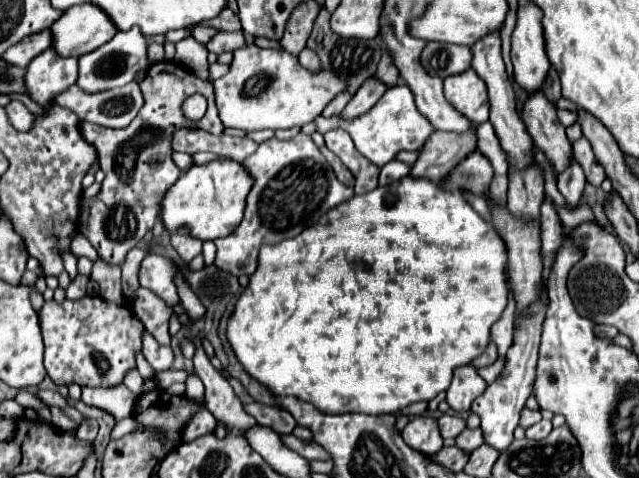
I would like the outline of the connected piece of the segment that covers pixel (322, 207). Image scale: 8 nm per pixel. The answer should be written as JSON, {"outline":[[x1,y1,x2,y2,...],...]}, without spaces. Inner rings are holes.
{"outline":[[298,134,284,142,278,138,262,142,258,150,244,160,244,168,254,178,244,218,230,236,214,240,214,264,234,276,252,276,256,272,258,252,262,244,276,244,286,238,294,238,304,228,316,224,316,220,320,220,324,212,354,196,354,190,350,186,338,182,320,148,306,134]]}

